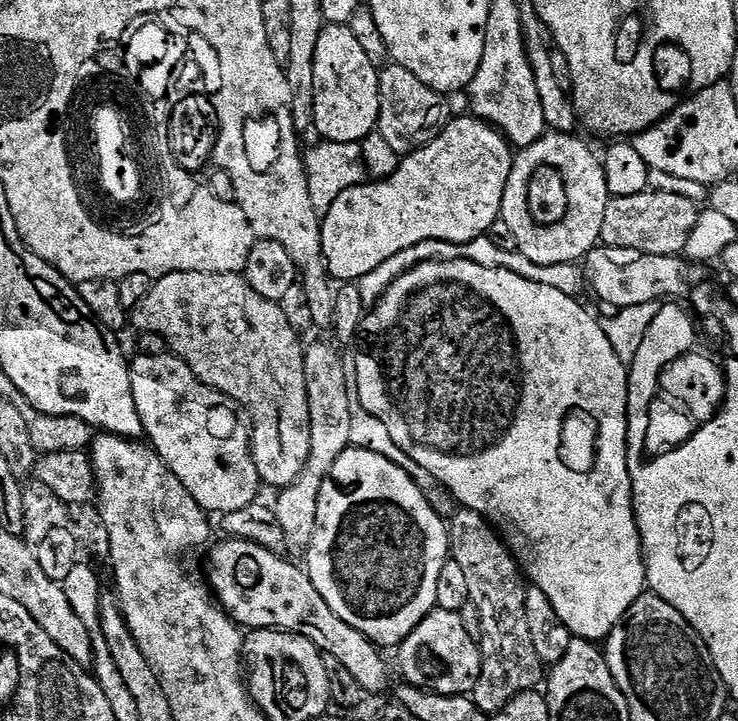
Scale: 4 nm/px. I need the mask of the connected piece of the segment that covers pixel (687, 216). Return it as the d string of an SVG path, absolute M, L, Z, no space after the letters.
M645 190L629 196L613 196L609 199L606 212L602 214L600 244L613 250L625 248L623 250L625 253L639 254L641 256L680 256L696 225L697 215L697 201L690 198L681 198L678 194Z

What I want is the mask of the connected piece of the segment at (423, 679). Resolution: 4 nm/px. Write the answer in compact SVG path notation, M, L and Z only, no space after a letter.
M437 607L421 618L418 626L399 644L400 672L413 688L423 688L440 696L469 693L480 672L480 646L464 628L460 612Z

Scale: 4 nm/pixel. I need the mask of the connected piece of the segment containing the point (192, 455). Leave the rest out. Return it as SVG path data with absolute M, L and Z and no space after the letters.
M137 355L135 359L131 361L128 378L144 436L152 451L168 469L171 479L176 479L192 495L191 503L209 514L234 512L257 503L262 481L256 473L256 463L252 460L249 464L242 464L244 476L248 478L246 492L220 492L220 488L234 482L234 478L224 480L226 474L220 468L220 438L212 436L210 422L220 420L220 432L236 430L242 423L242 416L233 401L216 388L203 384L177 356Z

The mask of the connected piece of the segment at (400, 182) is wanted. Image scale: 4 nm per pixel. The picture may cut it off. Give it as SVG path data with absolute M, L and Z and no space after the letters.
M465 116L462 120L452 120L428 145L417 147L415 150L407 153L399 161L397 169L394 170L392 176L387 179L373 179L371 183L376 187L376 206L360 206L360 220L352 220L352 222L360 222L360 228L348 228L348 236L344 236L344 270L342 268L327 268L326 270L334 270L334 274L344 274L344 282L356 282L361 278L367 278L374 269L382 266L382 262L386 262L394 254L398 254L407 248L413 248L415 244L426 244L429 242L439 242L449 246L457 244L470 244L473 240L479 240L485 235L484 232L491 226L502 212L504 203L504 187L508 184L508 175L512 173L512 161L514 159L513 149L507 140L496 131L490 124L485 124L482 120L477 120Z

